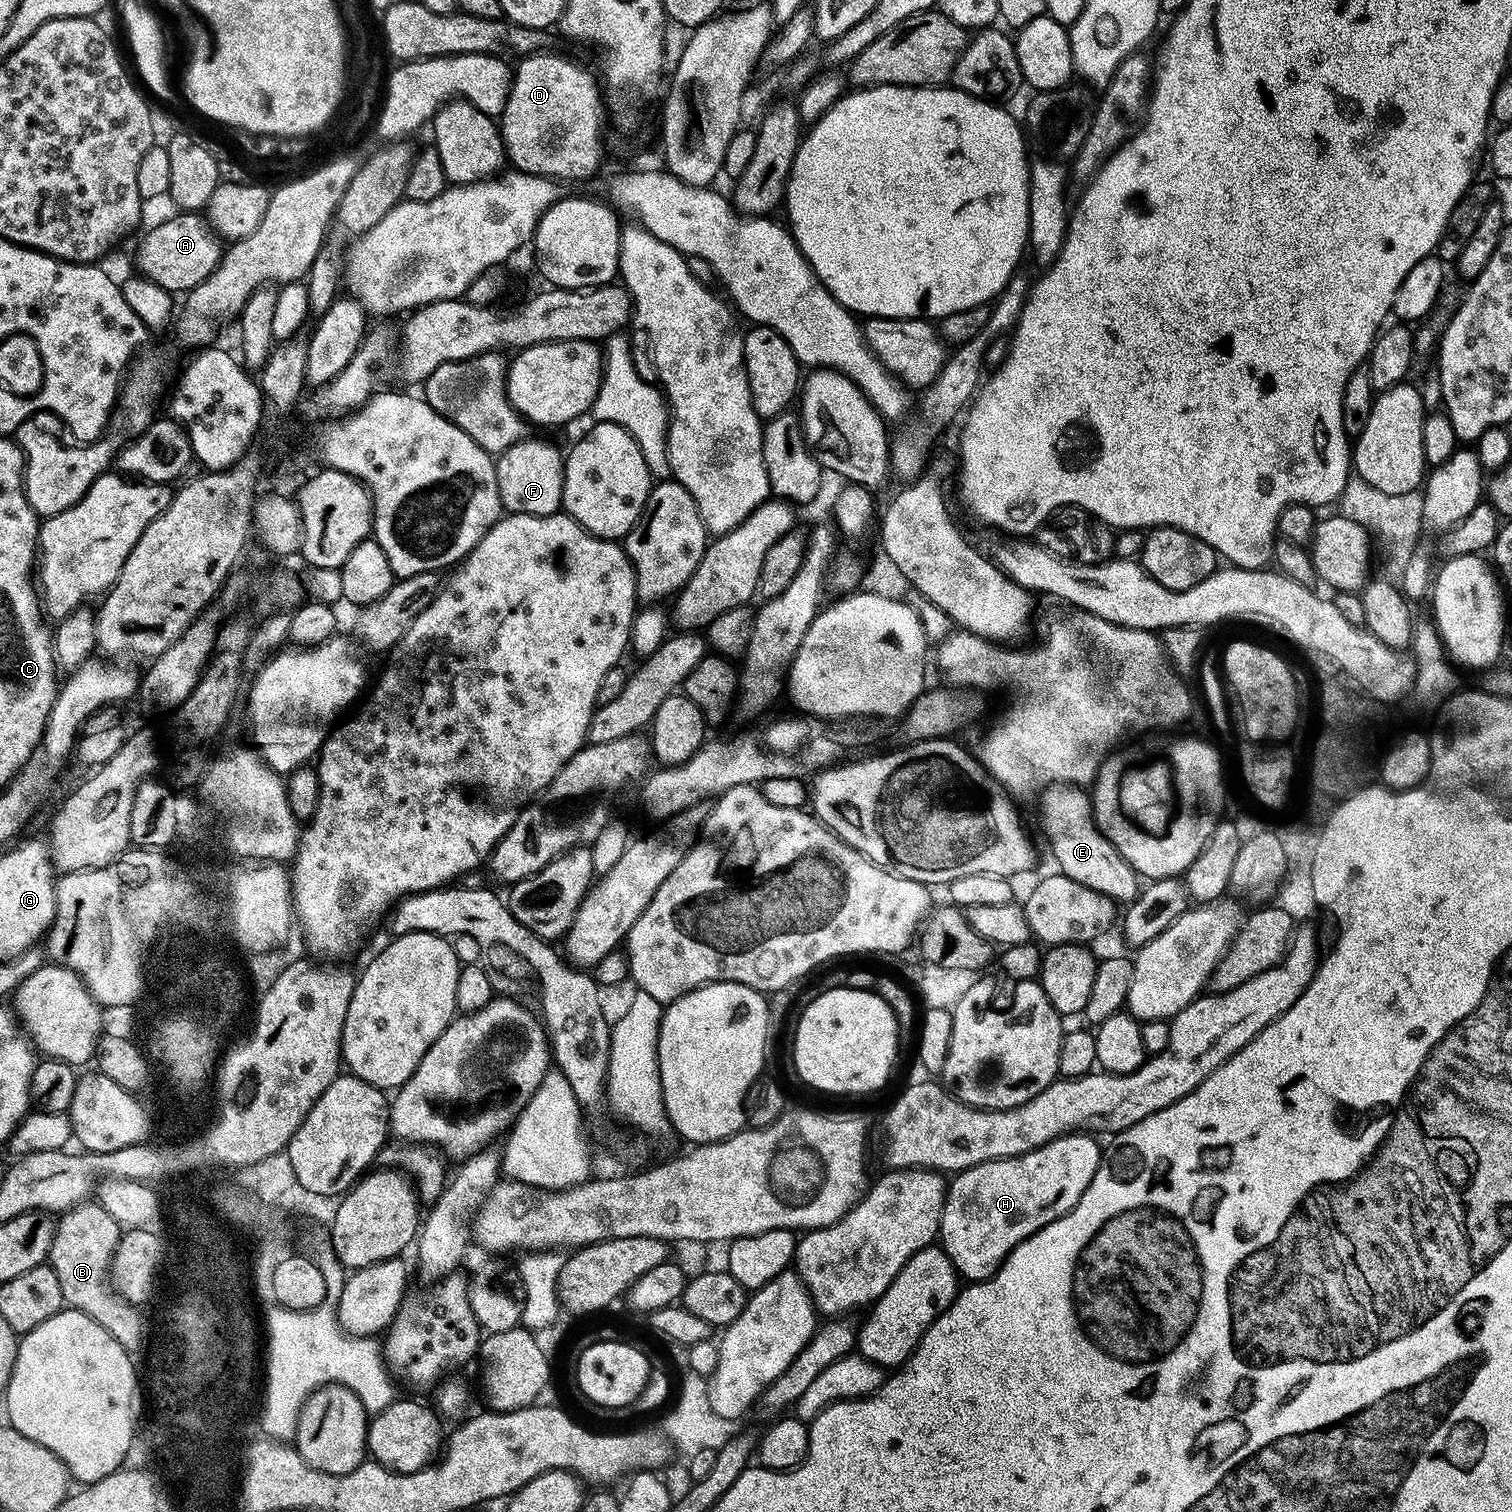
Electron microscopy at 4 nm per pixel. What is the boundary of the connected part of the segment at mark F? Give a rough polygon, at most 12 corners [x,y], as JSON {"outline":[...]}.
{"outline":[[519,440],[495,457],[508,514],[555,516],[564,456]]}

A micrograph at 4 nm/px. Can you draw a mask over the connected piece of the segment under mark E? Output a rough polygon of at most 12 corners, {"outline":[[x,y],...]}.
{"outline":[[1083,787],[1043,789],[1059,875],[1117,902],[1141,877],[1100,832]]}

